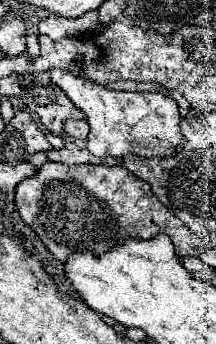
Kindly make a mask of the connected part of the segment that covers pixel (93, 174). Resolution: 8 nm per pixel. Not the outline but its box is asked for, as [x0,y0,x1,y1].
[16,161,200,263]

